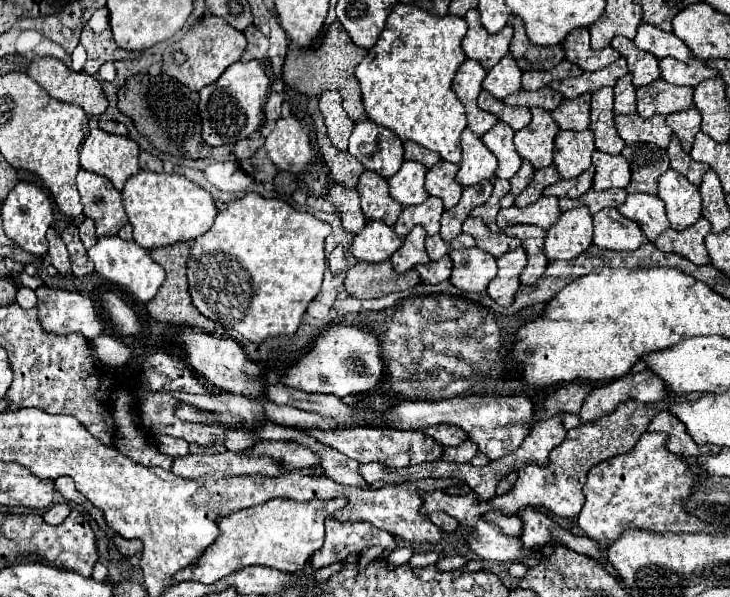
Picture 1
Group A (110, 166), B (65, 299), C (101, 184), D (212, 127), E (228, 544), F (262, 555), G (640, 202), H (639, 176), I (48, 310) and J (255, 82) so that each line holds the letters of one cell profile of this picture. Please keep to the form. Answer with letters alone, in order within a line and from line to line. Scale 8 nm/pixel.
A
B I
C
D J
E F
G
H

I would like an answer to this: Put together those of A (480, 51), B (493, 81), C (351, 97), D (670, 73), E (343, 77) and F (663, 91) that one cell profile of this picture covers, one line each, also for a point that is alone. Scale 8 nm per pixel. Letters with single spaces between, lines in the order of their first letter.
A
B
C E
D
F

